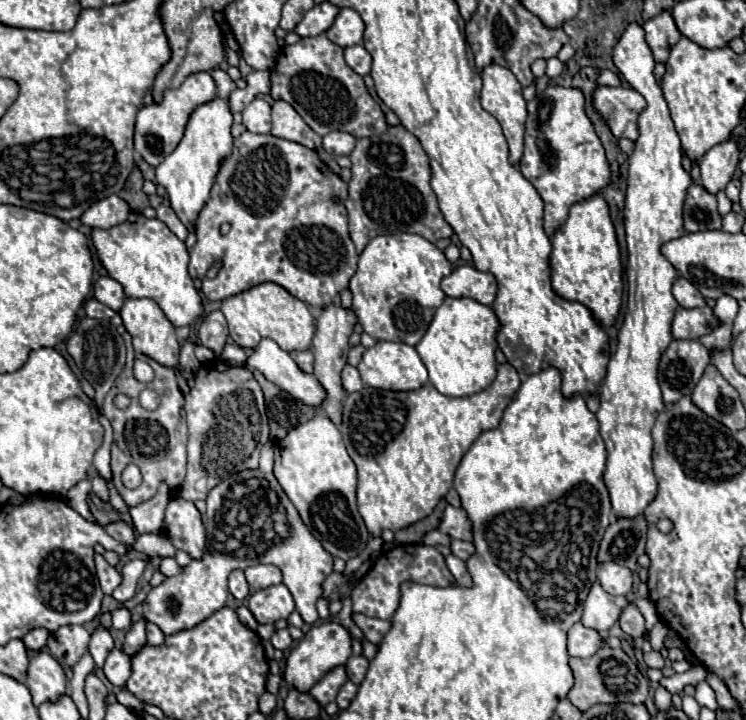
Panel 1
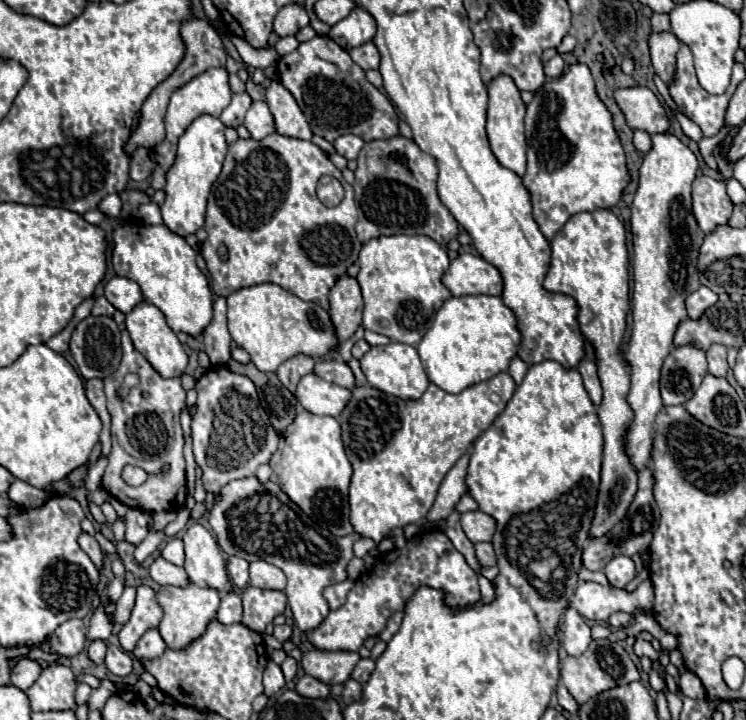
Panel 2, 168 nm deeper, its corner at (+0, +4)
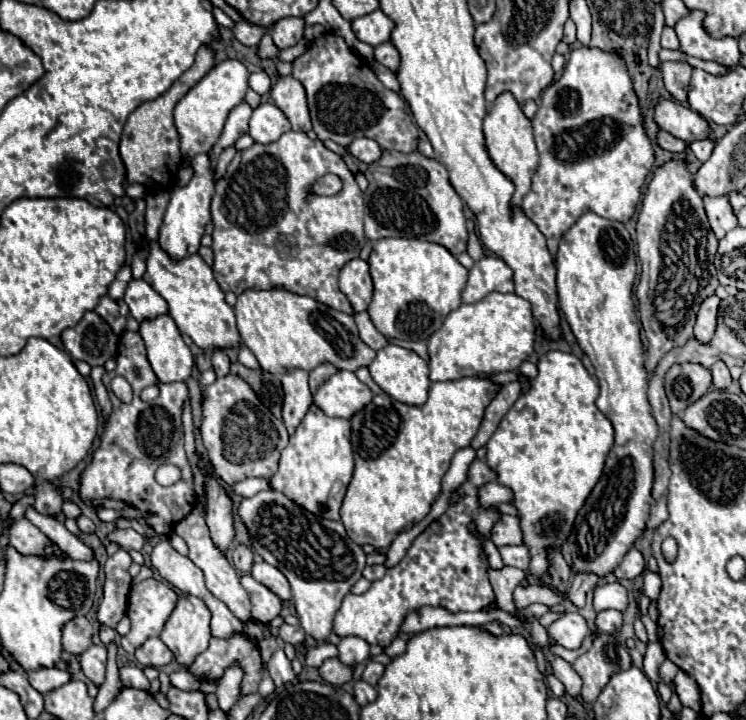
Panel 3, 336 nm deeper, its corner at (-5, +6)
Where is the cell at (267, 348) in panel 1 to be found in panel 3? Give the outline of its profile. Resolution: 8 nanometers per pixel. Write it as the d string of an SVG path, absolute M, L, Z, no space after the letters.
M343 370L323 382L315 394L313 402L319 406L327 416L351 418L355 410L361 410L367 402L371 402L373 392L359 382L355 372Z

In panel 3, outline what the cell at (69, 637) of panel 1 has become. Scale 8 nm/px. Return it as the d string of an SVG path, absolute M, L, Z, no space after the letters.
M85 616L69 620L63 628L63 648L69 654L83 654L91 646L93 626Z

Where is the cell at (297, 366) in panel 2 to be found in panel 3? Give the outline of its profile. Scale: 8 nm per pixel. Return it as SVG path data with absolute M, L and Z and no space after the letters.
M301 368L285 372L283 390L285 390L283 422L289 430L289 434L293 434L293 430L297 428L297 424L303 420L309 406L313 404L311 390L309 390L309 372L301 370Z

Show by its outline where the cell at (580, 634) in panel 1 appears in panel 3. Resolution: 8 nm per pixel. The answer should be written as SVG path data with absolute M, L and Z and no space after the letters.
M567 612L557 622L553 622L549 628L549 638L553 638L557 644L561 644L567 650L577 650L583 644L583 638L587 636L589 628L585 618L579 612Z

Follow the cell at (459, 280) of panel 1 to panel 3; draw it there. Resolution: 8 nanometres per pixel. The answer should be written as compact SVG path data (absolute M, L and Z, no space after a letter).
M485 256L469 270L463 302L477 302L491 292L513 292L513 272L497 256Z

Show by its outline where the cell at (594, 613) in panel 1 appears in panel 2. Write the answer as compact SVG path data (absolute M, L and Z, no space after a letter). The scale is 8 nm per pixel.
M644 580L638 590L626 592L620 588L604 588L596 582L584 582L574 590L572 606L588 620L606 622L616 610L634 612L636 608L650 610L653 606L654 590L650 580Z

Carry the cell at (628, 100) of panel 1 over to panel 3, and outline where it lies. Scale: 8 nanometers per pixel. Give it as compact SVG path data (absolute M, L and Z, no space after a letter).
M661 98L655 104L655 122L661 130L685 142L709 138L707 122L697 112L693 112L691 108L685 108L675 100Z

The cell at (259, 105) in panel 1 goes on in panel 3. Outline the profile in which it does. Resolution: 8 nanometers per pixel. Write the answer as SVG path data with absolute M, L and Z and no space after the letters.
M263 102L253 110L253 116L249 122L249 134L253 136L255 142L271 144L289 130L291 130L291 124L275 104Z

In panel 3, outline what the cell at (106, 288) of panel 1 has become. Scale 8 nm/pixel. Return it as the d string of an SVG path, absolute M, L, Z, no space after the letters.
M131 280L125 290L125 304L131 310L135 320L155 318L167 312L167 302L145 282L145 280Z

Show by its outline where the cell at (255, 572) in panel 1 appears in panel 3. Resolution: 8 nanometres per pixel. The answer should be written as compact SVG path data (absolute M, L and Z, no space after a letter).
M255 562L253 564L253 570L251 570L251 576L265 584L269 590L273 590L281 600L289 600L291 598L291 590L289 590L289 582L287 578L271 564L267 562Z

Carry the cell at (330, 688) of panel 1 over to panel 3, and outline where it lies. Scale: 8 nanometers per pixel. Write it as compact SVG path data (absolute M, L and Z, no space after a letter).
M349 636L349 638L341 638L341 642L337 644L337 658L345 664L345 666L355 666L363 660L369 658L369 644L357 636Z

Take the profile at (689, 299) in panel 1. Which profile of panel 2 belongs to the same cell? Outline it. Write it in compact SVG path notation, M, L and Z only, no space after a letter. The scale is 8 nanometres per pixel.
M702 286L700 290L696 290L694 294L690 294L690 296L686 298L688 316L690 316L692 320L698 320L706 308L710 308L712 304L716 304L716 300L718 300L718 296L716 296L710 288Z

